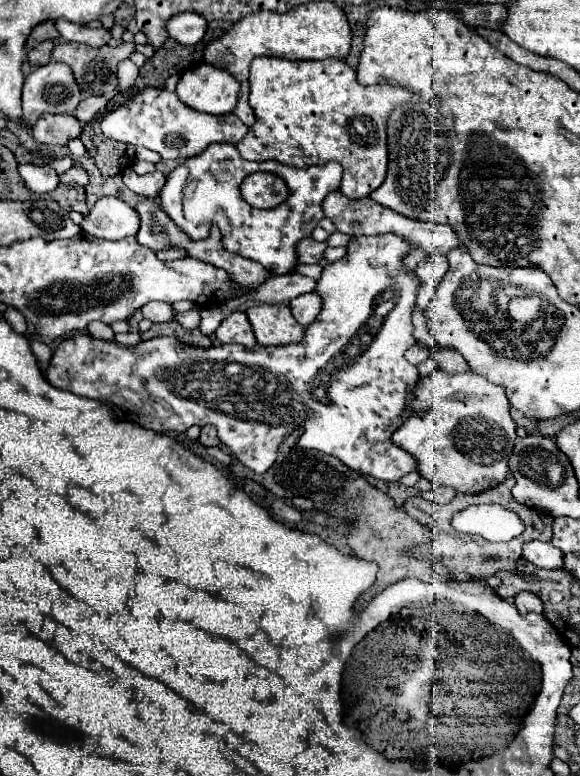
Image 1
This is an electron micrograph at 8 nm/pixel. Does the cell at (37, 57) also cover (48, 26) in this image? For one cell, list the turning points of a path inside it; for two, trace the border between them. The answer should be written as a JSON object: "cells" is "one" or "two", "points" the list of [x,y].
{"cells":"two","points":[[26,53],[30,52],[31,48],[40,46],[40,43],[43,43],[44,41],[53,40]]}

